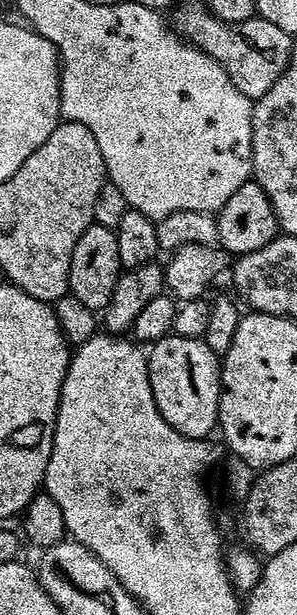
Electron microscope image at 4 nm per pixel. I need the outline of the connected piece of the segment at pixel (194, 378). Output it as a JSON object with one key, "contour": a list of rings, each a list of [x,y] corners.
{"contour":[[[170,335],[152,342],[147,360],[151,391],[163,419],[184,437],[208,438],[208,433],[219,425],[221,367],[218,354],[213,353],[202,338]]]}

